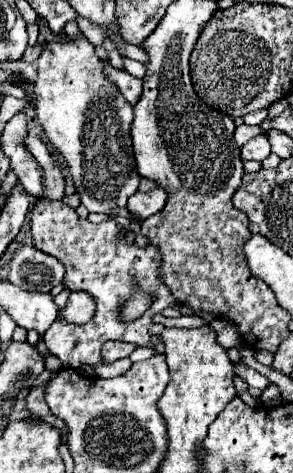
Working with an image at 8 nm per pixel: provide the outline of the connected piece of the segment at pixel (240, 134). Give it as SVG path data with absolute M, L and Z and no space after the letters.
M242 124L242 126L236 128L234 138L236 138L236 144L242 148L250 138L254 138L254 136L258 136L258 134L262 134L260 126L246 126L246 124Z

